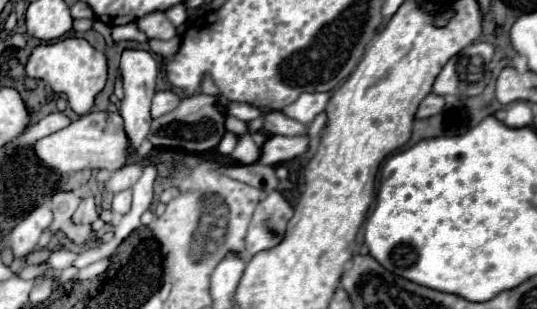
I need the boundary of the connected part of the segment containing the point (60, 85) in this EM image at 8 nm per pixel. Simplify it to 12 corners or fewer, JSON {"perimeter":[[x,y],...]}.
{"perimeter":[[85,38],[31,48],[25,72],[91,112],[109,76]]}

